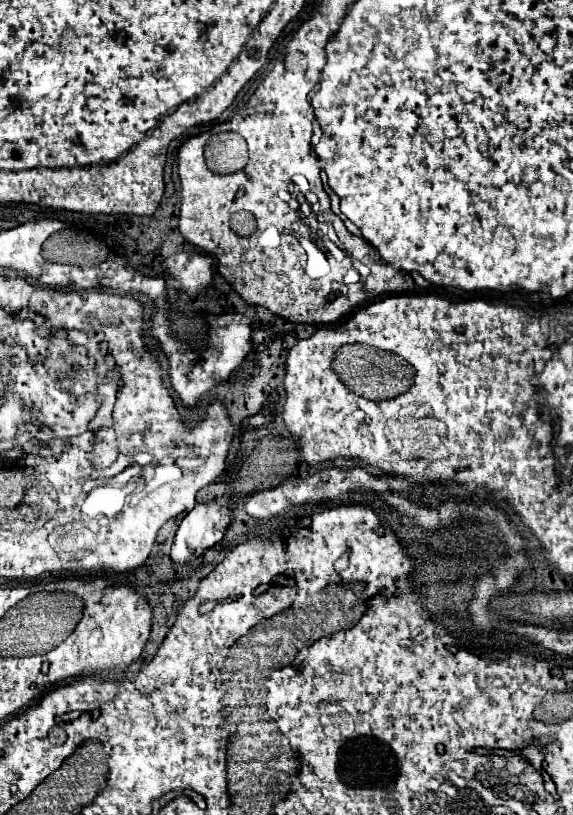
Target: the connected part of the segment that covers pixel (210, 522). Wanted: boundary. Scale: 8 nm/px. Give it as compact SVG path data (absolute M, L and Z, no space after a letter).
M217 501L197 503L177 529L171 559L175 563L185 563L199 557L205 547L211 547L223 539L231 521L233 513L227 505L219 505Z

